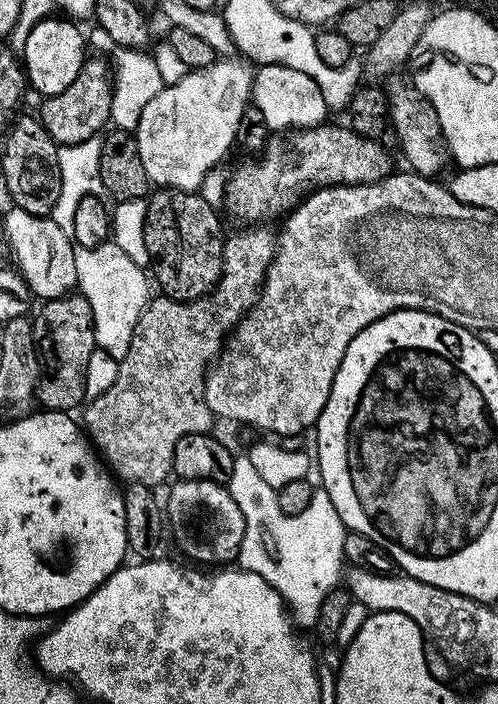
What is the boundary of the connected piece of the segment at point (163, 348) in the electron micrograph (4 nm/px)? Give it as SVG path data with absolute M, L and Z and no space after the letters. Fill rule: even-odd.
M248 226L237 236L229 235L222 250L222 270L220 281L207 296L197 300L172 300L160 294L149 299L141 311L126 356L118 362L118 374L114 386L98 398L88 400L83 409L83 427L103 463L121 481L128 484L157 486L172 472L174 446L190 434L208 432L214 417L210 406L204 401L204 379L217 356L224 349L224 342L236 328L237 322L256 305L260 291L264 289L264 279L270 262L276 253L274 232L268 226Z

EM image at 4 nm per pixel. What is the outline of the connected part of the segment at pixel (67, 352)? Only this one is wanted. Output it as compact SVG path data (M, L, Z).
M79 292L68 293L61 299L45 301L41 307L41 320L36 318L31 323L37 345L48 344L48 364L46 360L46 374L39 378L35 399L45 409L71 413L72 408L79 409L85 403L86 366L90 363L90 354L94 354L97 348L92 308Z

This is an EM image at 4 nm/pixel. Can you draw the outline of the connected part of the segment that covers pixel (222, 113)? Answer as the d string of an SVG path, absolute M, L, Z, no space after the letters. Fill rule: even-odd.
M240 58L217 59L215 64L205 68L185 71L173 85L164 85L161 92L147 103L134 135L138 142L138 154L142 157L142 167L146 169L153 185L187 192L197 191L206 174L215 169L220 164L219 160L234 148L242 112L254 96L254 72L247 66Z

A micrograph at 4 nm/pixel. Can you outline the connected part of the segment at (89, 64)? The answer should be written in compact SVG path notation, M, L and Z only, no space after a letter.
M104 58L85 59L78 78L62 90L62 94L43 97L43 104L38 109L38 119L44 124L50 138L60 146L77 144L99 137L111 121L111 96L113 89L113 69Z

